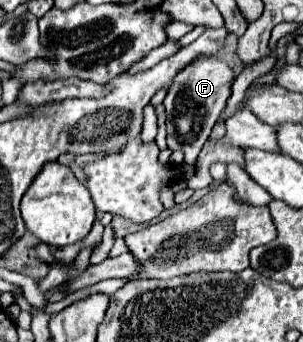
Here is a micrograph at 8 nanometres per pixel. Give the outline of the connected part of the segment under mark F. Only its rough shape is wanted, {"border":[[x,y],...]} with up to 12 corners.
{"border":[[200,55],[164,99],[168,147],[196,165],[226,109],[232,67]]}

